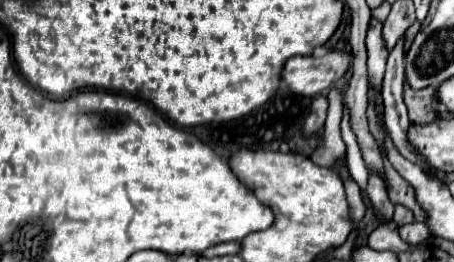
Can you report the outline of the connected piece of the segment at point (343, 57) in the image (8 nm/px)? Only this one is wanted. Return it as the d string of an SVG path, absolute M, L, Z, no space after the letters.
M329 51L323 57L291 57L283 65L281 81L295 95L315 97L345 75L349 61L351 55L347 51Z

